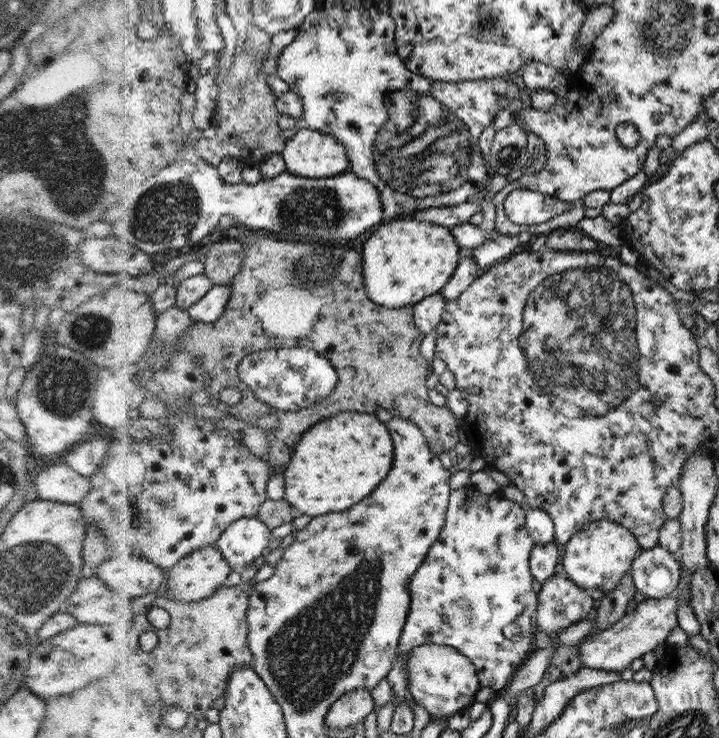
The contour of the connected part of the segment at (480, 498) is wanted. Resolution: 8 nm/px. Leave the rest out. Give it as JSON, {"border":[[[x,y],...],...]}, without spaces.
{"border":[[[470,484],[452,491],[451,504],[447,508],[447,524],[443,527],[438,542],[432,546],[432,556],[428,556],[428,564],[424,564],[424,568],[420,568],[420,572],[416,571],[414,578],[412,578],[412,616],[408,616],[408,628],[403,628],[403,634],[400,635],[400,649],[396,653],[397,663],[392,665],[391,675],[388,676],[388,682],[392,685],[392,689],[394,689],[394,695],[397,696],[397,702],[393,703],[395,706],[405,700],[406,688],[410,683],[404,662],[407,662],[408,656],[418,647],[436,644],[454,648],[475,665],[475,668],[478,670],[480,685],[492,688],[495,692],[504,690],[504,686],[508,684],[508,680],[516,672],[516,666],[518,664],[522,665],[522,660],[532,650],[532,618],[539,611],[538,606],[536,606],[536,592],[534,592],[534,586],[532,586],[532,582],[534,582],[534,578],[532,578],[533,573],[531,572],[531,568],[528,568],[528,556],[531,556],[531,552],[535,546],[535,539],[530,535],[526,518],[527,515],[522,507],[520,507],[520,504],[506,498],[501,498],[496,494],[488,495],[481,493]]]}

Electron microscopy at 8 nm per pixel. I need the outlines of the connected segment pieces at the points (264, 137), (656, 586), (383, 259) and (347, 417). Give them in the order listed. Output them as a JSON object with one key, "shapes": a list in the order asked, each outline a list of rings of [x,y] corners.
{"shapes":[[[[240,36],[235,63],[220,89],[217,115],[215,116],[215,119],[218,121],[216,125],[217,136],[211,138],[211,140],[202,138],[199,142],[194,142],[190,146],[196,149],[208,164],[218,167],[222,164],[224,158],[234,156],[240,160],[244,167],[261,166],[269,161],[272,155],[283,154],[286,151],[287,140],[284,138],[284,134],[282,134],[283,128],[281,127],[281,116],[283,112],[280,110],[278,104],[280,94],[272,90],[272,86],[268,84],[268,78],[265,72],[266,62],[271,48],[273,48],[273,38],[262,42],[256,48],[256,46],[248,46],[246,39]]],[[[656,546],[640,551],[628,574],[647,598],[668,598],[679,586],[681,566],[676,554]]],[[[392,220],[383,222],[365,242],[364,277],[370,299],[386,308],[416,304],[441,291],[459,267],[462,248],[447,225],[426,220]]],[[[342,412],[332,420],[318,424],[310,430],[300,446],[296,456],[283,469],[287,476],[287,500],[304,515],[319,517],[328,513],[346,512],[368,498],[375,488],[387,478],[394,464],[395,443],[386,426],[372,414],[358,412]]]]}

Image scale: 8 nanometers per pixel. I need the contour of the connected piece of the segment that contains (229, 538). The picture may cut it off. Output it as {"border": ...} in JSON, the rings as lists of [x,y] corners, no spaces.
{"border":[[[248,517],[232,524],[216,545],[223,549],[224,556],[231,561],[232,568],[241,572],[247,568],[250,562],[254,562],[254,560],[267,554],[272,539],[272,529],[263,520],[260,520],[259,517]]]}

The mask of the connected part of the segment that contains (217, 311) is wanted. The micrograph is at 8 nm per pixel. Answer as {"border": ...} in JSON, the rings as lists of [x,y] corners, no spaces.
{"border":[[[215,285],[215,287],[189,311],[196,321],[203,323],[218,322],[226,314],[233,294],[233,285]]]}

